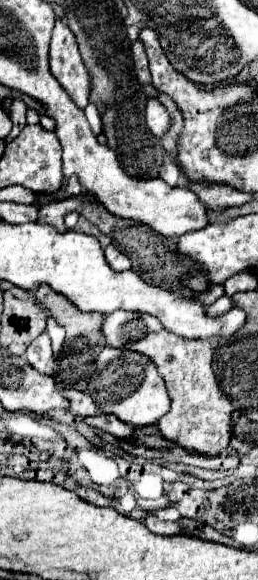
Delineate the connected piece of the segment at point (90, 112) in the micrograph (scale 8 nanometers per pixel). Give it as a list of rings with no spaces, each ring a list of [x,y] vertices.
[[[89,104],[85,110],[85,116],[87,116],[87,120],[89,120],[89,124],[91,124],[91,130],[93,130],[93,134],[101,134],[101,116],[99,116],[99,112],[97,112],[97,106],[95,104]]]

